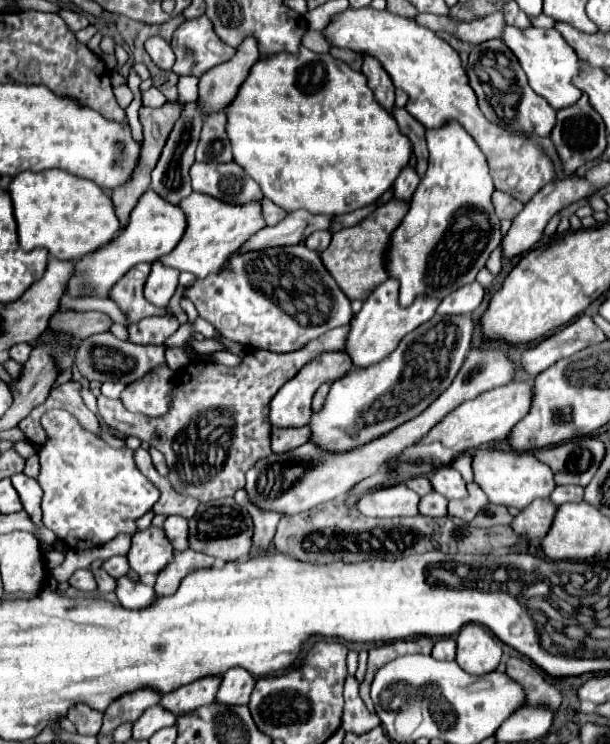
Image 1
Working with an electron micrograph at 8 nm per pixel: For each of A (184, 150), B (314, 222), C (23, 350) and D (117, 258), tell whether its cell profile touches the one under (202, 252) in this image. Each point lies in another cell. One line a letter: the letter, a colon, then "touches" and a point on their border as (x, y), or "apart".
A: touches (185, 197)
B: touches (253, 235)
C: apart
D: touches (182, 234)

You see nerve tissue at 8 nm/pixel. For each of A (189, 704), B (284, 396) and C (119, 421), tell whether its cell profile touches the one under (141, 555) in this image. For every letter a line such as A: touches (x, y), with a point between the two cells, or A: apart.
A: apart
B: apart
C: apart

